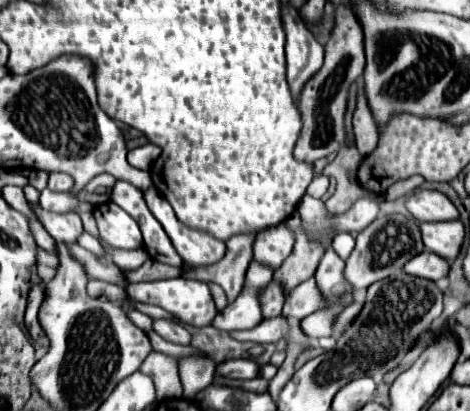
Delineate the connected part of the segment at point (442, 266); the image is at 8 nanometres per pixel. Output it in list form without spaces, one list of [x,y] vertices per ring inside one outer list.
[[[421,252],[417,256],[413,256],[405,268],[407,274],[411,276],[419,276],[419,278],[427,278],[427,280],[439,280],[443,276],[447,276],[449,272],[449,262],[433,252]]]

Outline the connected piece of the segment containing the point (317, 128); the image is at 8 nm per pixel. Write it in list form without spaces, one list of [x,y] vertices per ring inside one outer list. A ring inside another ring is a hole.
[[[347,6],[335,8],[335,30],[331,34],[331,40],[325,46],[325,64],[323,68],[307,82],[307,86],[301,92],[299,98],[299,112],[303,130],[295,148],[295,156],[299,160],[315,162],[321,156],[327,156],[331,152],[337,152],[335,164],[327,166],[323,174],[337,178],[337,190],[335,194],[325,202],[325,208],[331,216],[345,214],[357,198],[363,196],[361,186],[353,186],[347,178],[347,172],[351,168],[357,168],[363,160],[363,156],[357,152],[355,146],[345,144],[345,112],[347,112],[347,98],[349,98],[349,86],[363,74],[365,66],[365,54],[363,54],[363,30]]]

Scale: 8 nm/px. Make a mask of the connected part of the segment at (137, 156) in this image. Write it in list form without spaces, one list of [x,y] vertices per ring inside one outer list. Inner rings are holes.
[[[145,144],[145,146],[139,146],[127,154],[127,160],[131,166],[135,168],[143,168],[143,170],[149,170],[151,164],[159,158],[161,154],[161,148],[155,146],[155,144]]]

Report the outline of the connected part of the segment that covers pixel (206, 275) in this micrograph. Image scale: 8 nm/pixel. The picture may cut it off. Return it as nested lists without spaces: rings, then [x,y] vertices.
[[[239,234],[227,240],[227,254],[223,260],[211,266],[197,266],[193,270],[187,270],[185,278],[197,278],[203,282],[217,282],[225,294],[227,302],[231,304],[245,280],[247,268],[253,257],[254,234]]]

